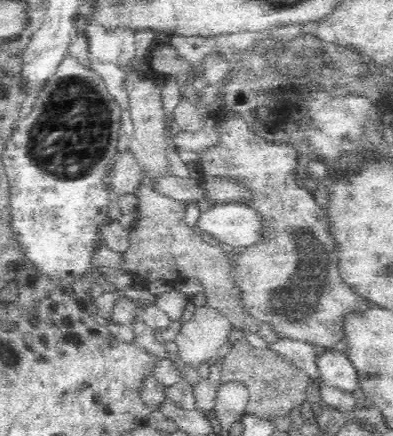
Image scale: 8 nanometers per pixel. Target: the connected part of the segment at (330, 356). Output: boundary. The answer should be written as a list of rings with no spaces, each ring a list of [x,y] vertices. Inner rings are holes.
[[[327,350],[316,358],[316,365],[322,384],[350,393],[359,387],[355,367],[345,350]]]

